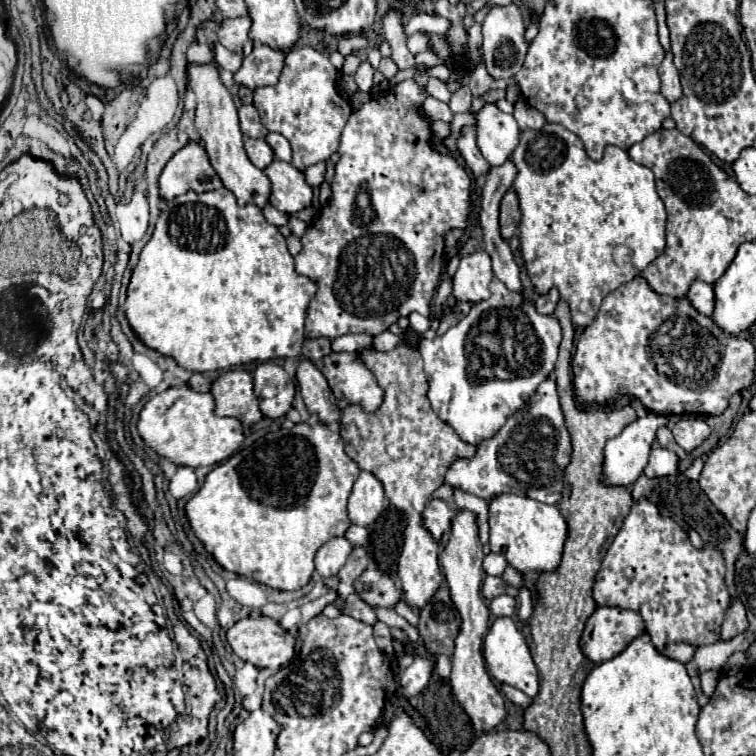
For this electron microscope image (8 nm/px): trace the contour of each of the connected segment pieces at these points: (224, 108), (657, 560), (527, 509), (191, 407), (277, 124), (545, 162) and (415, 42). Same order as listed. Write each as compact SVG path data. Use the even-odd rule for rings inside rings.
M211 61L207 65L193 65L193 67L189 67L187 75L189 75L189 87L197 95L195 123L197 123L199 135L201 135L201 143L209 155L211 167L215 169L215 173L219 173L223 187L227 187L235 195L239 205L253 203L259 209L263 209L269 201L269 195L271 195L271 183L269 183L267 175L261 169L257 169L245 153L237 109L235 109L231 93L225 89L225 85L219 79L215 63Z
M639 499L637 503L633 503L621 531L607 549L601 569L595 577L593 599L599 607L621 607L639 611L645 621L645 629L657 649L663 649L665 645L677 641L689 641L697 647L719 641L723 615L731 603L729 591L725 587L723 555L711 545L705 545L703 551L697 551L683 529L673 519L663 517L659 513L659 507L647 499Z
M503 493L489 501L489 545L493 553L503 553L517 571L541 573L555 571L561 563L567 523L557 505L547 505L529 497Z
M187 385L169 387L167 391L151 397L141 413L137 431L147 447L175 465L207 467L229 459L243 443L243 427L235 417L217 417L213 413L215 401L211 393L197 393Z
M297 45L287 53L285 67L283 67L283 73L281 73L277 85L255 89L253 105L259 111L263 125L269 131L281 133L291 143L291 149L293 149L293 161L291 163L299 171L305 171L309 165L315 165L319 161L325 161L339 147L339 135L341 135L341 129L352 113L352 108L349 101L343 101L343 97L337 91L337 85L335 85L337 77L339 77L339 71L331 65L331 61L327 59L325 53L321 53L319 49L313 49L313 47Z
M547 123L547 125L543 127L541 135L539 135L539 131L531 131L531 129L529 129L529 131L523 131L523 133L521 133L521 141L519 141L517 149L513 151L511 159L513 159L513 163L515 163L517 171L519 171L519 177L515 177L515 181L513 181L513 189L515 189L517 195L519 195L519 209L521 209L521 221L519 221L521 253L523 253L523 259L525 259L525 269L527 269L531 281L533 281L533 289L535 289L535 293L539 293L539 295L545 295L551 287L557 287L559 297L561 297L563 301L567 301L567 305L569 305L569 309L571 309L573 325L579 327L579 329L585 329L585 327L591 325L591 321L595 319L595 315L597 315L597 311L599 311L601 301L605 299L605 295L611 293L613 289L617 289L619 285L631 281L633 277L637 277L637 275L639 275L651 261L655 261L655 257L659 257L659 253L663 253L663 249L665 249L665 217L667 217L667 215L665 215L663 201L659 199L659 195L657 195L657 191L655 191L655 177L653 177L651 169L647 169L645 165L635 163L635 161L627 155L627 151L623 151L623 149L619 149L619 147L615 147L615 145L607 145L601 161L591 161L591 159L587 157L587 153L585 153L585 147L583 147L581 139L579 139L575 133L567 131L565 127L561 127L561 125L557 125L557 123ZM617 245L625 245L625 247L631 249L631 259L629 259L627 263L623 263L623 265L617 265L615 259L613 259L613 249L615 249Z
M413 33L411 37L409 37L409 51L413 53L413 55L417 55L417 53L423 53L423 51L429 51L431 49L431 45L429 45L429 37L427 37L427 33Z

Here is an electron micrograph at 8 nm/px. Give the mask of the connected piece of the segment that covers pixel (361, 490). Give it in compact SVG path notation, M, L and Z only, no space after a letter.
M361 471L361 475L357 477L353 485L353 493L347 505L351 523L369 527L385 509L383 499L385 499L385 493L383 493L383 485L379 483L379 479L373 473Z

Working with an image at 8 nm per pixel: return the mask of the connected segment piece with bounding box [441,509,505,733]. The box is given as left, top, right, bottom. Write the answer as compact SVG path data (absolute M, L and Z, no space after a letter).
M457 509L455 517L451 519L451 531L449 541L441 553L441 567L445 571L451 599L461 613L461 633L455 639L455 653L453 653L453 671L451 671L451 689L455 699L463 711L469 715L471 723L475 725L477 733L485 733L495 729L505 719L505 705L499 689L493 685L485 661L481 655L481 643L489 629L489 609L483 603L481 595L481 581L485 577L485 571L481 567L483 561L481 541L477 537L477 515L467 509Z

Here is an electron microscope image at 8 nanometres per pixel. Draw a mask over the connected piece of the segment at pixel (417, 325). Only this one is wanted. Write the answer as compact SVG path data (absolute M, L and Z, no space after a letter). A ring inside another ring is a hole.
M411 313L409 315L409 327L411 329L415 329L415 331L419 331L419 333L423 333L423 331L427 331L429 329L429 317L423 317L423 315L419 315L419 313Z

